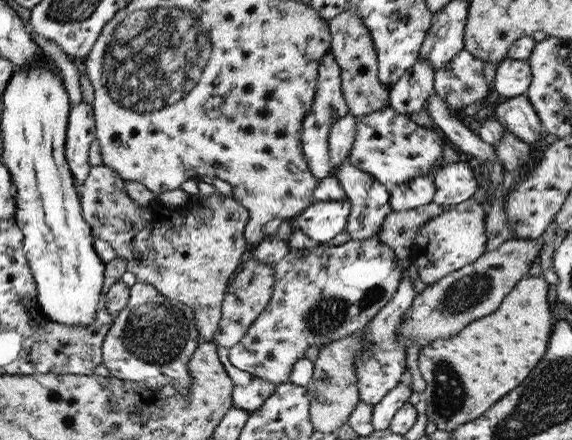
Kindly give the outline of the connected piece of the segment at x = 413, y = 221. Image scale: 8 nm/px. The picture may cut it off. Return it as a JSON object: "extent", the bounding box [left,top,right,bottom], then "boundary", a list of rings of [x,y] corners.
{"extent":[377,204,450,279],"boundary":[[[428,204],[410,210],[390,211],[382,221],[377,239],[387,244],[395,254],[400,265],[400,279],[406,277],[406,267],[409,266],[411,244],[417,230],[429,218],[434,218],[450,206]]]}

